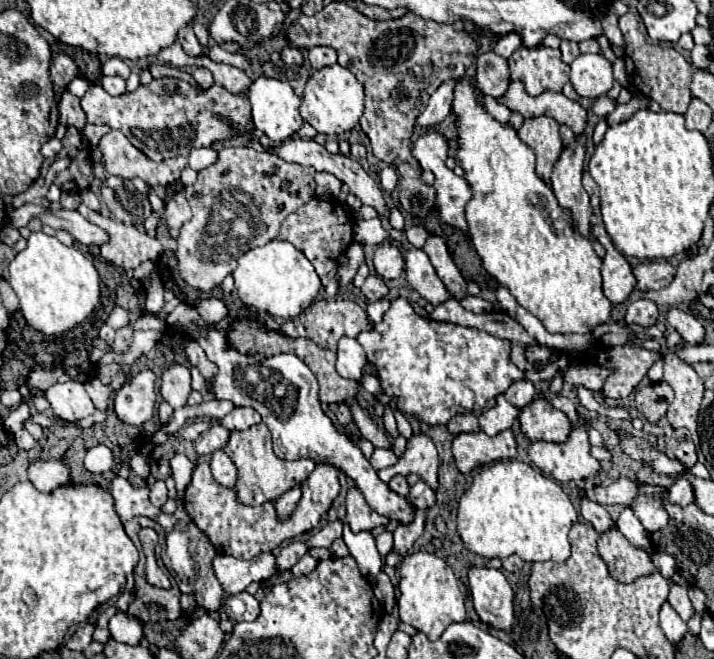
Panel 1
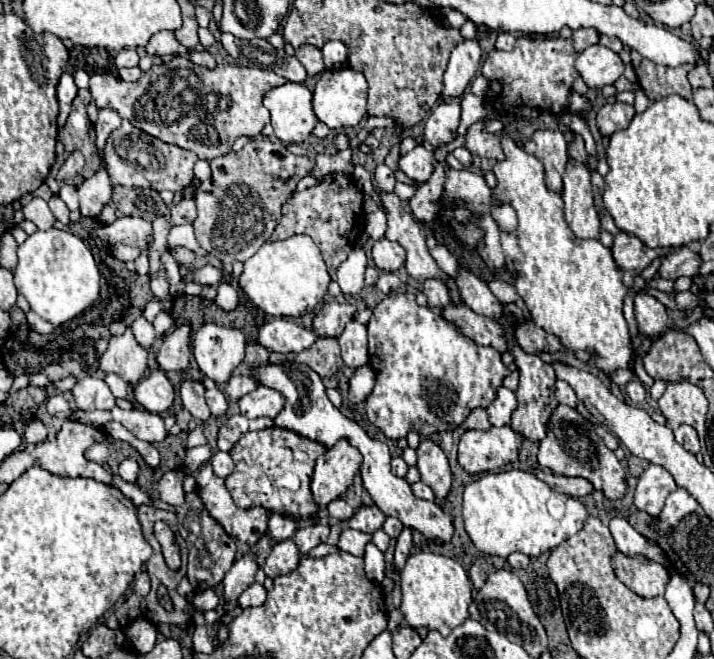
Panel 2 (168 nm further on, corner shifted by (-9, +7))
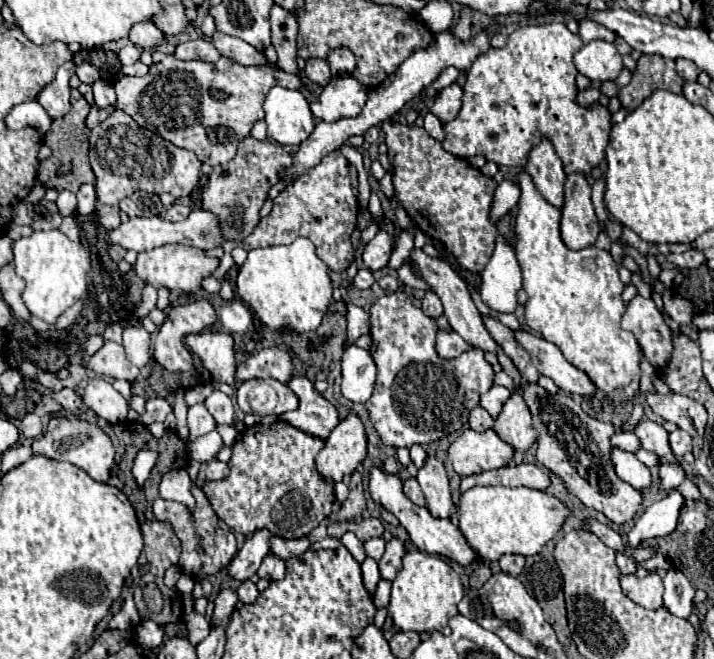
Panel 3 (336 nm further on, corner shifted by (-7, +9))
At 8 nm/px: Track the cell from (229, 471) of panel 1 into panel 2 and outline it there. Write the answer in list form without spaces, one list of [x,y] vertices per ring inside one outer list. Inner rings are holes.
[[[216,452],[216,454],[210,458],[210,464],[212,464],[212,468],[214,468],[214,474],[220,476],[220,478],[230,476],[232,470],[234,470],[234,462],[232,462],[230,454],[226,454],[226,452]]]

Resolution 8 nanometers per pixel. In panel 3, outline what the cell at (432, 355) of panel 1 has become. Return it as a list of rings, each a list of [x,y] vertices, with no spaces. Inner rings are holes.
[[[396,290],[378,298],[370,308],[370,354],[378,366],[376,386],[372,398],[364,404],[370,420],[380,434],[382,442],[388,446],[404,446],[410,448],[412,444],[426,444],[438,438],[444,438],[448,432],[460,430],[468,422],[468,412],[478,406],[480,394],[488,392],[494,380],[494,370],[484,358],[484,350],[468,350],[458,358],[446,360],[440,358],[436,352],[436,322],[434,318],[426,316],[420,308],[412,304],[412,300],[402,292]]]

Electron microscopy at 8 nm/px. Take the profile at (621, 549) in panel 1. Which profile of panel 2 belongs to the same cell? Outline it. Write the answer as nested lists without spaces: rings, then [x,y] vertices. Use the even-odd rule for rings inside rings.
[[[620,552],[612,558],[614,572],[620,582],[624,582],[630,590],[634,590],[642,598],[662,596],[664,588],[670,580],[666,568],[656,562],[646,562],[642,556],[628,558]]]

